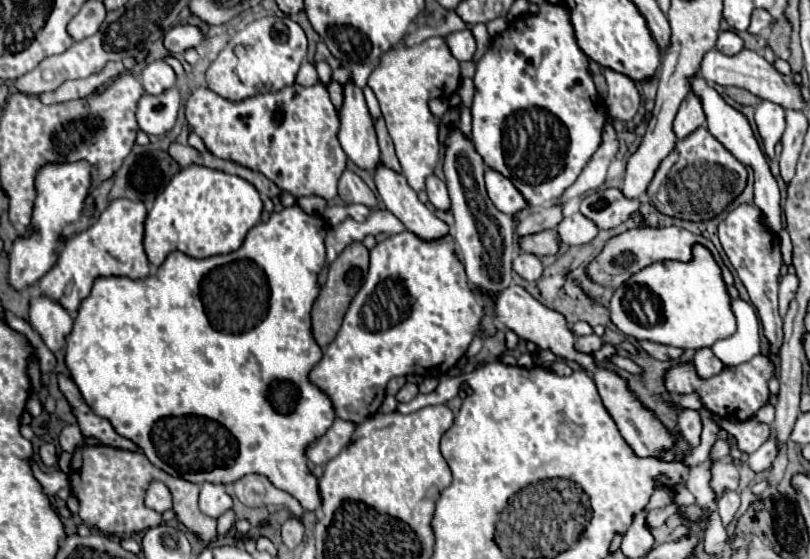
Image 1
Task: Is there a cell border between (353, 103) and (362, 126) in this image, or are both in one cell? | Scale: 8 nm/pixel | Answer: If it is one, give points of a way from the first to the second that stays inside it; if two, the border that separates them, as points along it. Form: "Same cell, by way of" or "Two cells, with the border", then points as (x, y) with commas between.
Same cell, by way of (357, 115)

